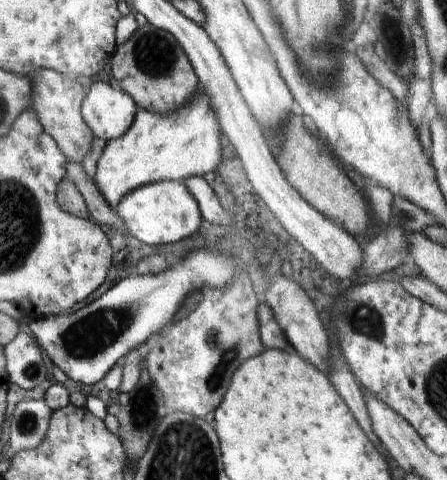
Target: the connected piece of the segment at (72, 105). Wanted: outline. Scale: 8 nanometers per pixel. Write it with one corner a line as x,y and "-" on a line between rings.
40,69
36,75
30,75
30,83
32,83
30,108
36,111
40,125
56,141
58,149
64,153
68,161
82,164
82,159
90,153
90,145
94,139
94,134
84,123
81,112
86,91
74,76
58,73
52,69

